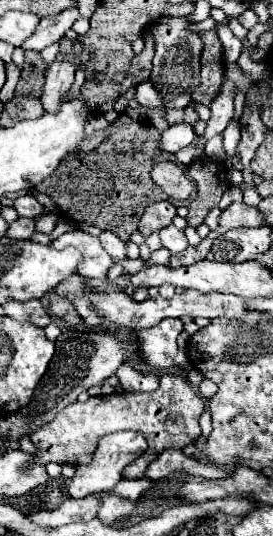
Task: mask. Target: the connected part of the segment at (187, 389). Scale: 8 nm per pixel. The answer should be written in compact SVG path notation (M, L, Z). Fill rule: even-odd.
M168 370L160 376L158 390L150 394L142 392L114 392L110 396L94 396L86 402L74 402L60 410L52 422L40 426L36 434L30 436L36 452L32 454L34 462L46 466L48 462L56 464L88 464L96 450L100 436L118 432L118 430L136 430L142 432L148 440L148 452L142 454L132 468L124 472L124 478L142 478L146 466L166 448L186 448L200 436L198 418L204 412L204 400L198 390L174 370Z

